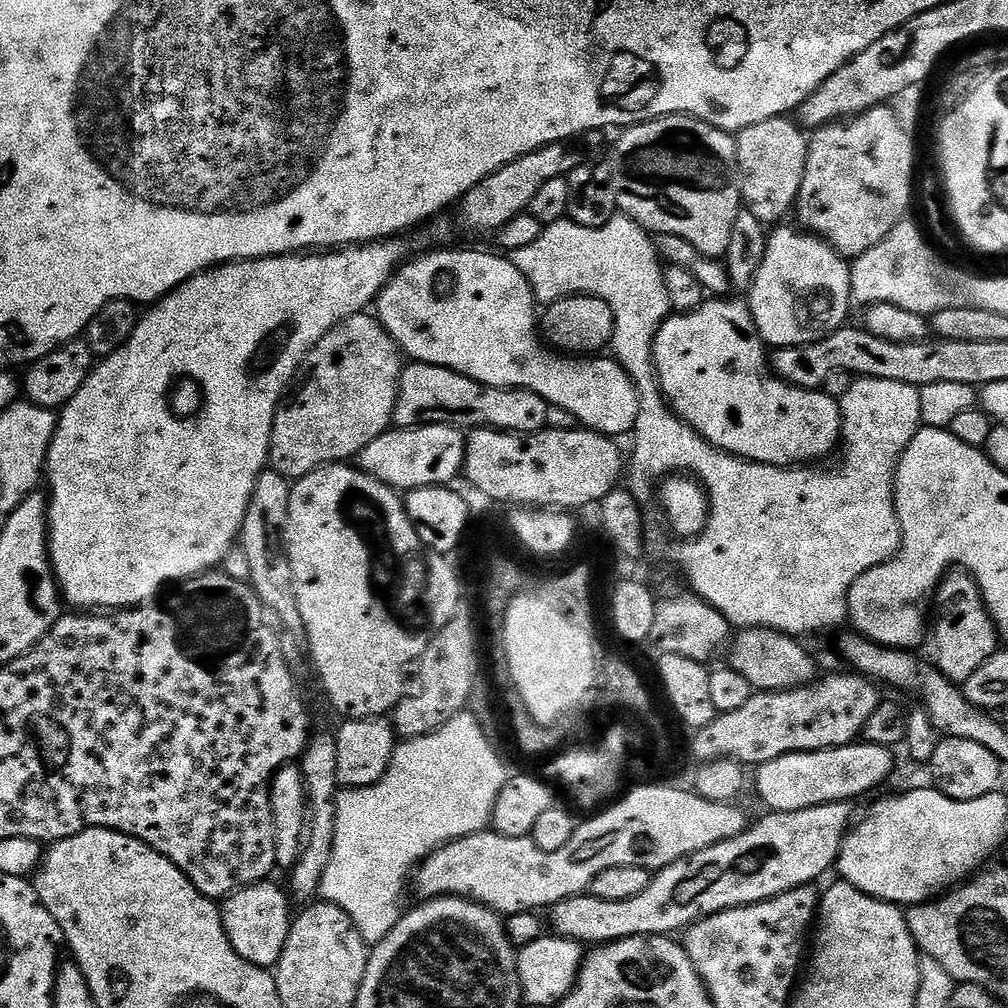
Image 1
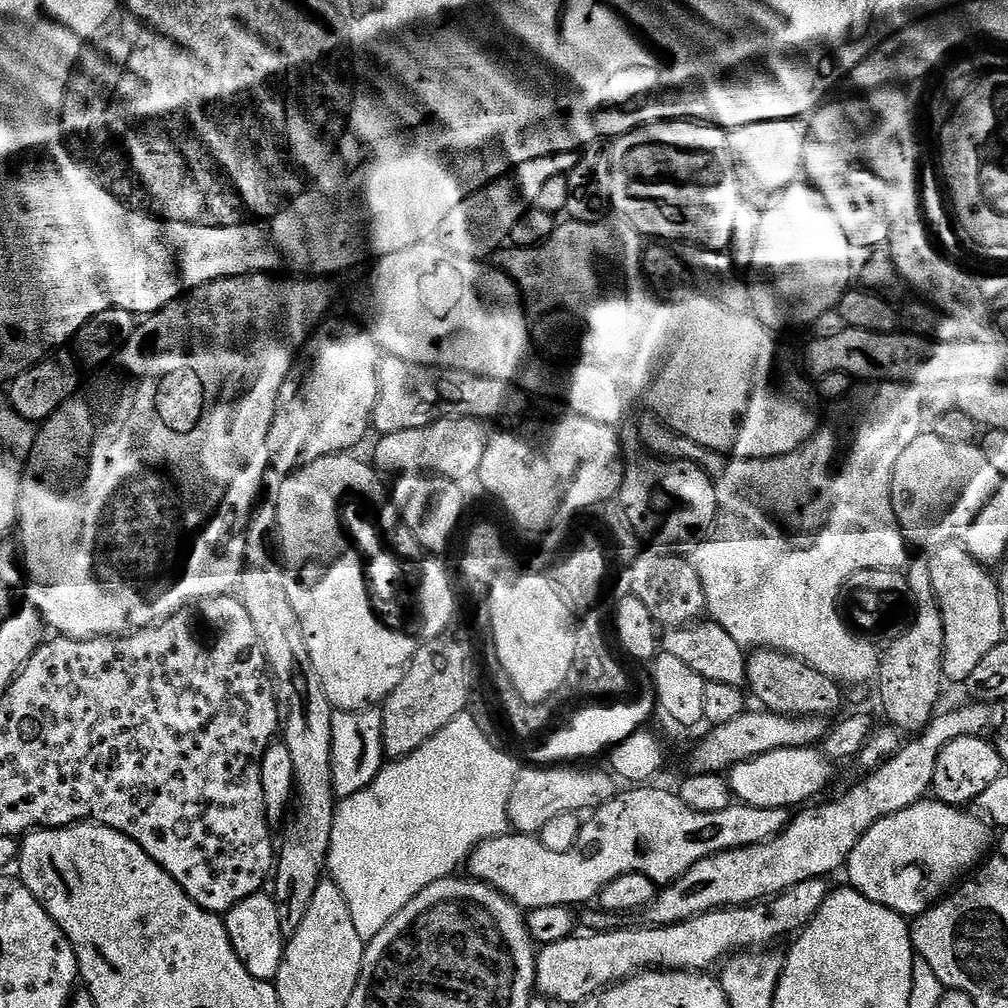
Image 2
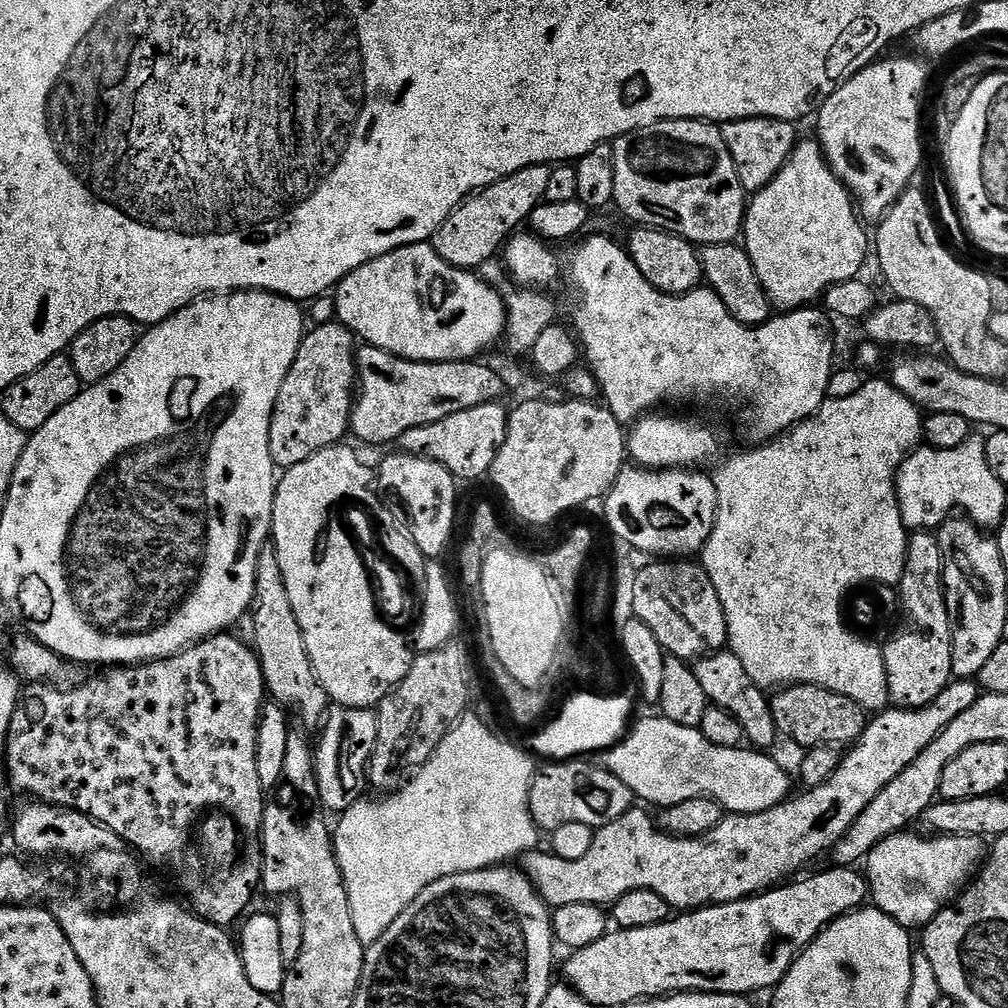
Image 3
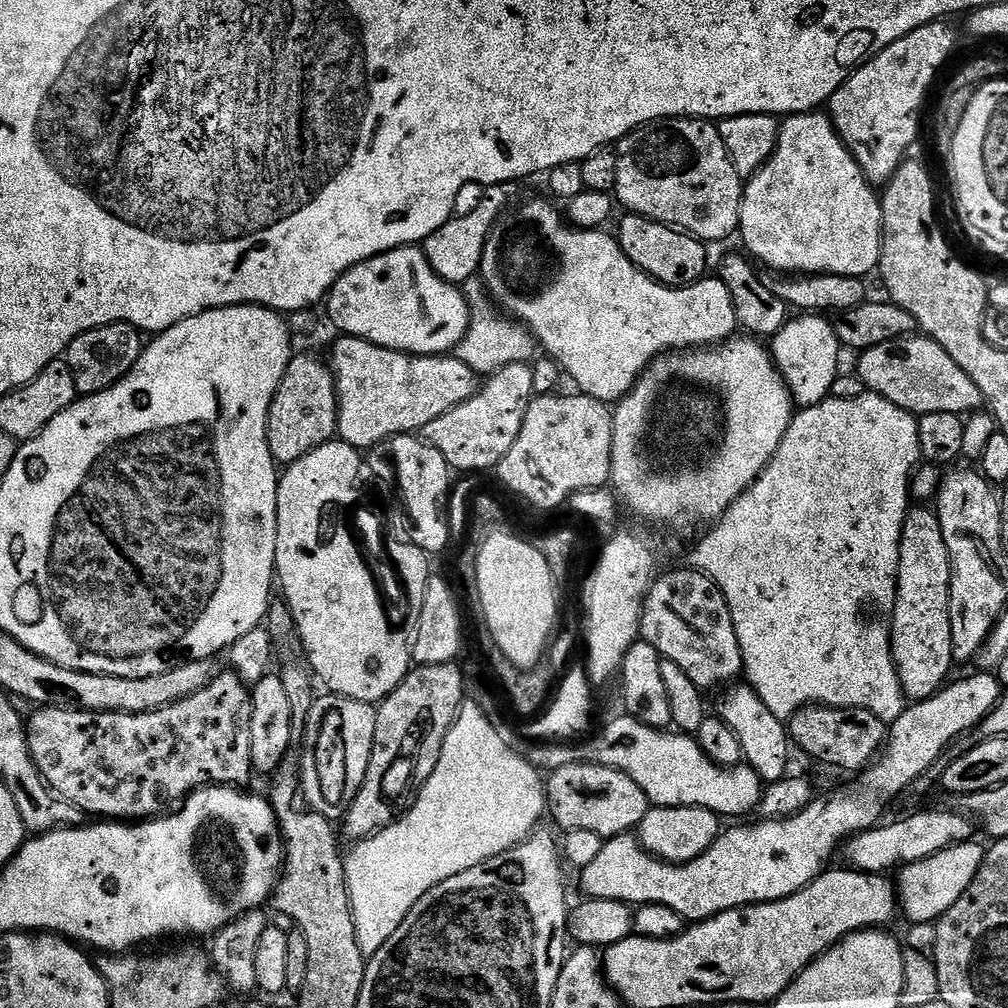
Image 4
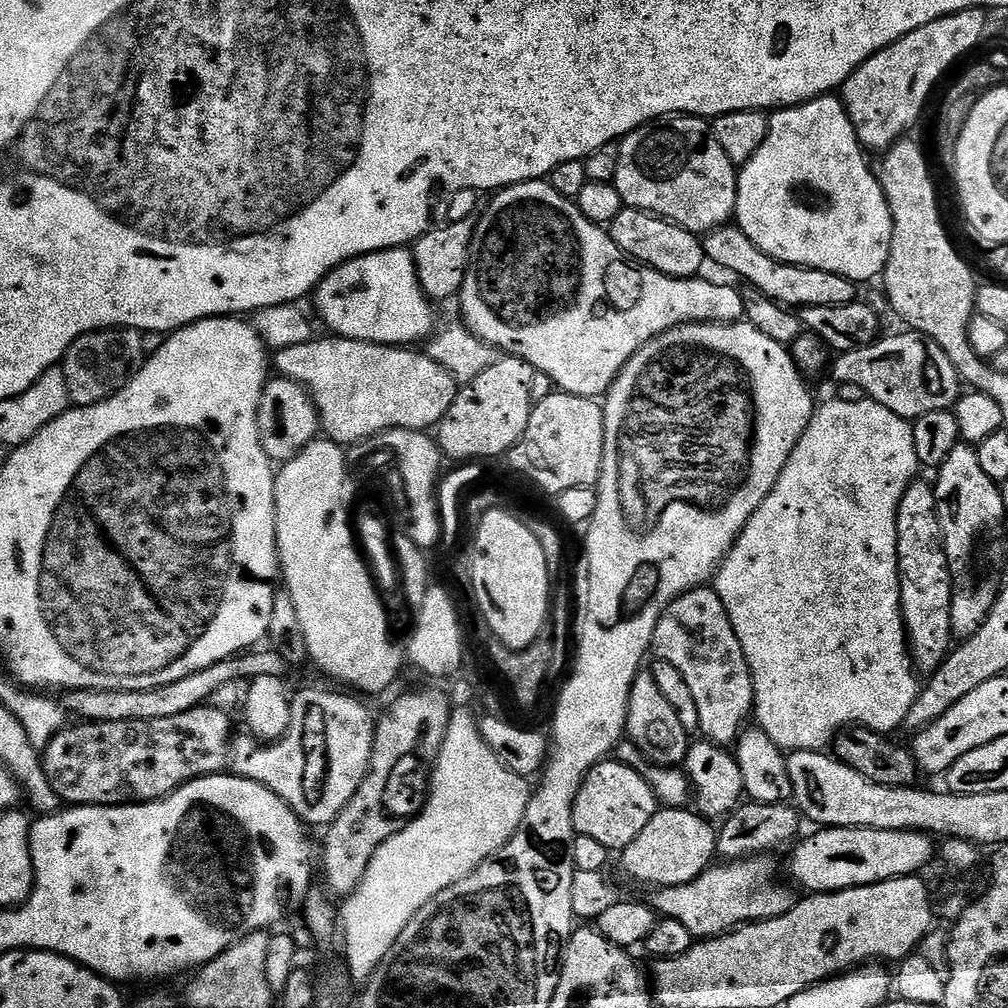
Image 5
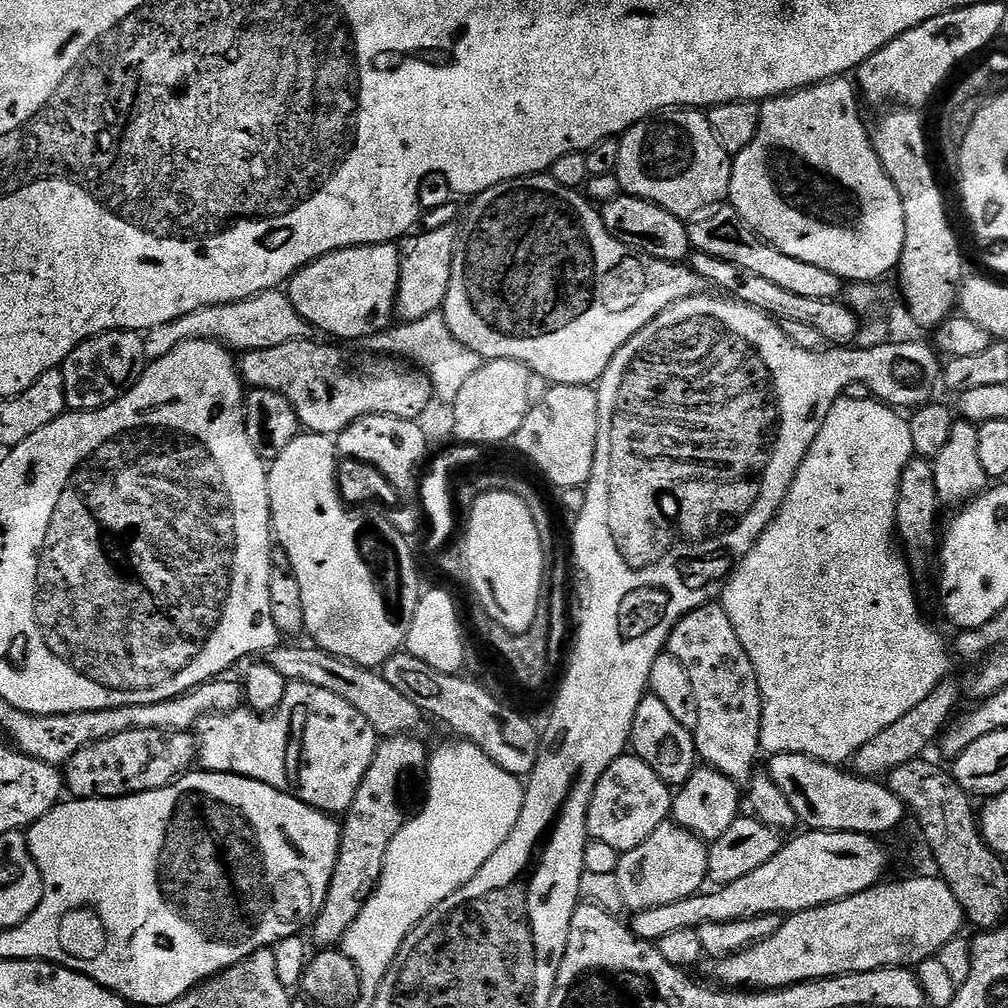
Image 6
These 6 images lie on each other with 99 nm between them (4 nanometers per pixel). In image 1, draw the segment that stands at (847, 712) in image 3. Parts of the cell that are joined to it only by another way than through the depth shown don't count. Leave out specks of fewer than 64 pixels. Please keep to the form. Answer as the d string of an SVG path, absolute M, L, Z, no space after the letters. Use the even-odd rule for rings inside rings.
M746 628L737 631L731 641L730 666L738 670L756 692L788 692L792 688L802 688L817 679L818 667L813 653L807 652L800 643L797 637L773 628Z

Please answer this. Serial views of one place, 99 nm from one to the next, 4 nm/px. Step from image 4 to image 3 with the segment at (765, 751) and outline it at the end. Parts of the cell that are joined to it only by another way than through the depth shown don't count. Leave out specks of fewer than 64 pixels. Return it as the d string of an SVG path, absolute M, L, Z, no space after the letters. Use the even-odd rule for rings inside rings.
M730 650L714 652L711 656L703 656L702 659L695 661L694 671L702 690L706 690L709 702L726 709L738 718L745 741L756 750L770 749L768 747L778 740L772 706L765 689L753 684L750 674L746 674L746 666L742 666L742 661Z

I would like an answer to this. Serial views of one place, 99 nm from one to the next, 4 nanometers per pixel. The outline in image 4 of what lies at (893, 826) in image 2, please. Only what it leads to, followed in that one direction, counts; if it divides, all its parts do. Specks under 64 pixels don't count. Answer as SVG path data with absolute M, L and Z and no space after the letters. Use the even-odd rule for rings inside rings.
M969 842L967 844L955 844L930 858L922 858L913 864L905 864L899 869L900 877L895 877L894 883L898 893L898 908L908 919L909 925L920 923L933 923L939 920L962 894L974 882L974 878L980 873L980 867L984 861L985 845Z

